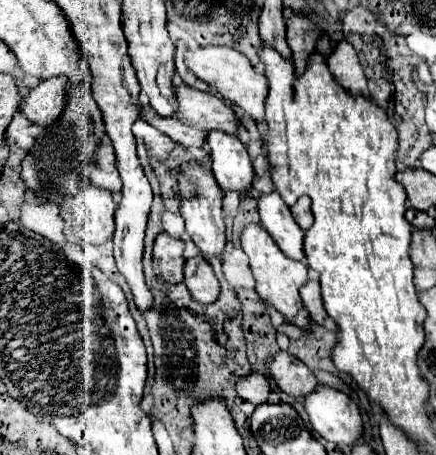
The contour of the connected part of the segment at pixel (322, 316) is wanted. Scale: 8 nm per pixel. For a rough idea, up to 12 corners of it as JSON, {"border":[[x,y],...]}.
{"border":[[309,281],[301,299],[317,325],[337,333],[335,321],[323,307],[321,287]]}

